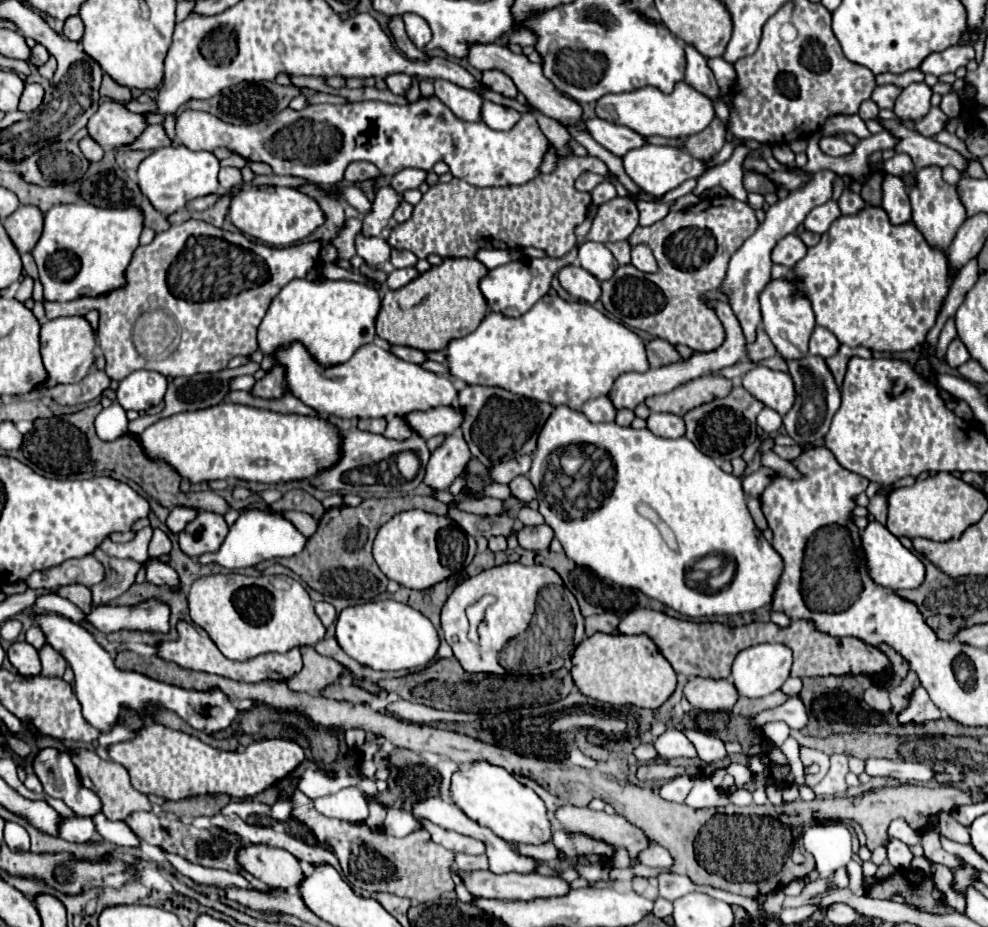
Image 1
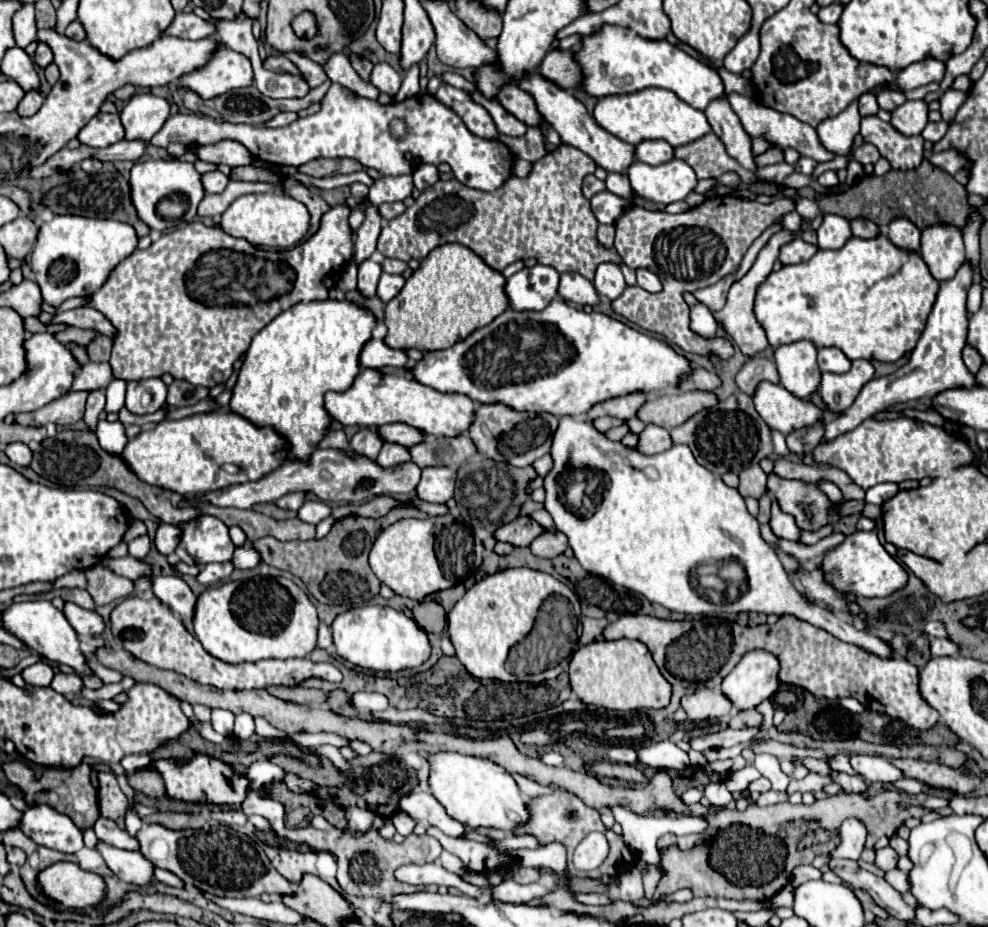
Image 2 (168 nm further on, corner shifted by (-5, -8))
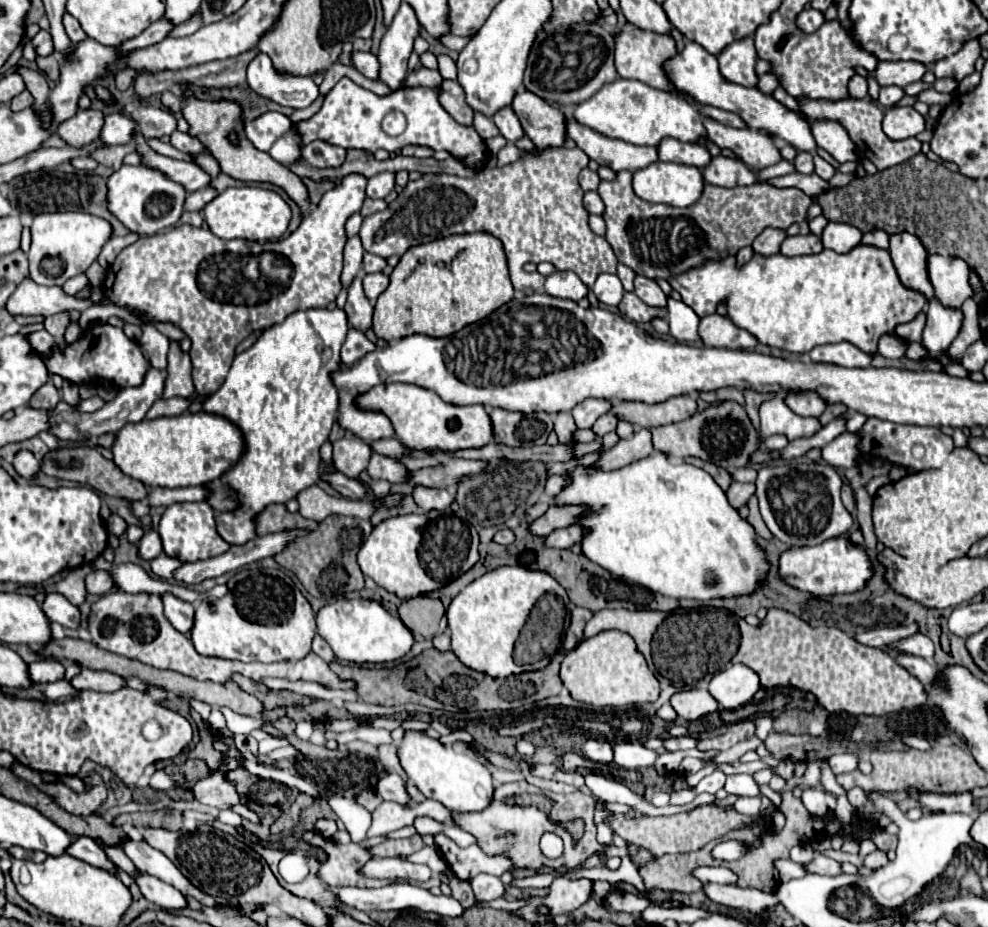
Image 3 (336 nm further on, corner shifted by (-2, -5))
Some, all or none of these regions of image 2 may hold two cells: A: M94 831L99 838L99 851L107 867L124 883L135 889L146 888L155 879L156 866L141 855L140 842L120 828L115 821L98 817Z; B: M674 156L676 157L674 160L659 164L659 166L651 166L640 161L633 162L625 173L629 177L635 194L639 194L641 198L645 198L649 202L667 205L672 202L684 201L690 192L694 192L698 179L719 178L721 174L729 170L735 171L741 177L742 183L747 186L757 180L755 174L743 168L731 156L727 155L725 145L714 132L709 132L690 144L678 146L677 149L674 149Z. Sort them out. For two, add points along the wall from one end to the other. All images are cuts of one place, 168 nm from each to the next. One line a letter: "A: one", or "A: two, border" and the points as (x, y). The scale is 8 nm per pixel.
A: two, border (100, 841), (103, 840), (121, 849), (139, 851)
B: two, border (676, 157), (682, 159), (698, 178)

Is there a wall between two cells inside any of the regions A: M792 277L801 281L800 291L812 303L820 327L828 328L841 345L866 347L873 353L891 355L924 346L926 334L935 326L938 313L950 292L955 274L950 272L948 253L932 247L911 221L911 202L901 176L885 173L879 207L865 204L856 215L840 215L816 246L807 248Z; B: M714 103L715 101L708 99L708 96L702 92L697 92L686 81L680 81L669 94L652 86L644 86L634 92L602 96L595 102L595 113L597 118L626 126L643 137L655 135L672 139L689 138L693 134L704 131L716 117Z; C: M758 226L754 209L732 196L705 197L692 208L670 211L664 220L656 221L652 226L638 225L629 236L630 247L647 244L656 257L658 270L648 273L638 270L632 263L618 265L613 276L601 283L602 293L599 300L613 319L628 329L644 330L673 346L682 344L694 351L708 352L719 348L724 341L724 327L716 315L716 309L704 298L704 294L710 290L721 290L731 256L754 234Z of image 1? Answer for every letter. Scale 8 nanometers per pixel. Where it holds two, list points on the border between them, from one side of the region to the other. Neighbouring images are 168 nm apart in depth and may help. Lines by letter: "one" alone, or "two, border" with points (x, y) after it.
A: two, border (881, 205), (892, 223), (910, 221)
B: one
C: one

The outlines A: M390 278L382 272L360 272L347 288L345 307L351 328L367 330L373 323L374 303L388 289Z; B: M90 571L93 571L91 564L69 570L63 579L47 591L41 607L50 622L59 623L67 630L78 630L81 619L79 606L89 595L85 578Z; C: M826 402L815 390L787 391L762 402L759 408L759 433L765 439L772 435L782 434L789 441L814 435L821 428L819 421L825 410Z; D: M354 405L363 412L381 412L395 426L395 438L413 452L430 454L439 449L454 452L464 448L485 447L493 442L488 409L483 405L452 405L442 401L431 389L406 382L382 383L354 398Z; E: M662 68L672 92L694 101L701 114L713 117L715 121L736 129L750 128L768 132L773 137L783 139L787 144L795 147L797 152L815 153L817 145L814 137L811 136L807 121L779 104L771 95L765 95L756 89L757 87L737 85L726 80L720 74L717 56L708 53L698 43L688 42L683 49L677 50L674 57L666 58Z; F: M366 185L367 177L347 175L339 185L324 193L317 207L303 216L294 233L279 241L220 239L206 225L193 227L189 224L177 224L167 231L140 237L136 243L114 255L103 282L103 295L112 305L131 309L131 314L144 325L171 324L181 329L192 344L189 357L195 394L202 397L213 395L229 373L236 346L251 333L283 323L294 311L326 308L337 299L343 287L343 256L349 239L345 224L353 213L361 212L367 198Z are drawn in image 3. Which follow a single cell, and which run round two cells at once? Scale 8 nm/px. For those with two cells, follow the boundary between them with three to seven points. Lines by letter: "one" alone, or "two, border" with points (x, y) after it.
A: two, border (365, 274), (362, 279), (363, 293), (373, 303)
B: two, border (51, 590), (60, 592), (78, 606)
C: two, border (782, 395), (783, 400), (798, 414), (818, 418)
D: one
E: two, border (698, 107), (700, 105), (711, 105), (730, 110), (735, 112), (748, 127)
F: one

